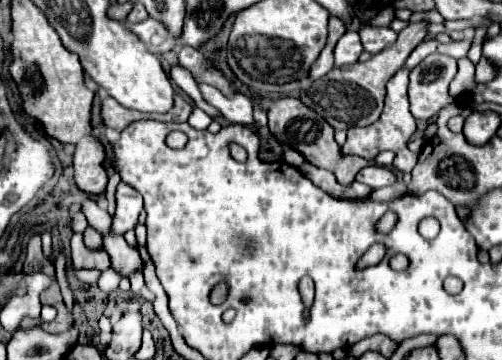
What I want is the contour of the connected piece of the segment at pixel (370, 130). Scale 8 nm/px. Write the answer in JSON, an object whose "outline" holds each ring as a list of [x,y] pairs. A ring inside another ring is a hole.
{"outline":[[[401,68],[387,82],[385,108],[383,108],[383,114],[381,114],[381,118],[377,122],[373,122],[369,126],[363,126],[363,128],[355,126],[355,128],[347,130],[347,142],[341,148],[341,152],[345,156],[355,154],[355,156],[363,156],[363,158],[371,160],[371,158],[375,158],[383,150],[397,150],[397,148],[401,148],[401,146],[405,146],[409,142],[409,138],[417,130],[417,122],[415,122],[415,118],[409,112],[409,100],[407,100],[407,82],[409,80],[407,80],[407,76],[409,76],[409,70],[407,68]]]}

